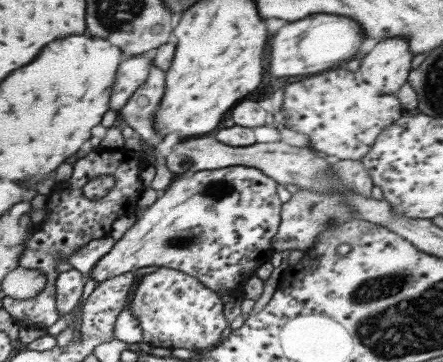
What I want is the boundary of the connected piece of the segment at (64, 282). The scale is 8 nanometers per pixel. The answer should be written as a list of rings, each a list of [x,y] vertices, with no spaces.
[[[71,269],[57,274],[54,280],[54,300],[58,309],[58,319],[76,306],[83,286],[84,279],[78,270]]]

